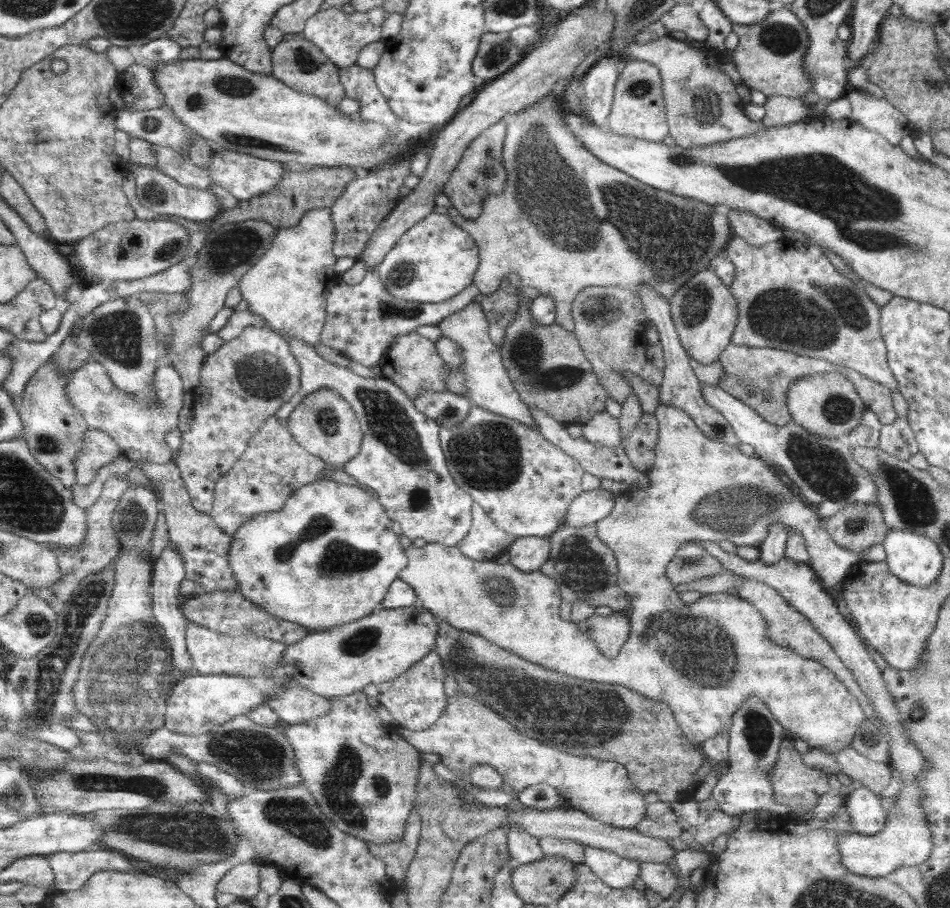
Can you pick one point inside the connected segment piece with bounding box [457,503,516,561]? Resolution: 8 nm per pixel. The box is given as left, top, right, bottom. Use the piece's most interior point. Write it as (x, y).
(485, 541)

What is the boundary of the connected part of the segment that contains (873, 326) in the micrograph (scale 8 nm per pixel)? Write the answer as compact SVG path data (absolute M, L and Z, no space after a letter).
M733 235L723 252L726 258L731 260L734 265L734 277L732 278L732 285L729 288L738 306L738 322L731 337L731 344L751 348L774 348L799 353L802 356L811 356L812 358L827 360L832 364L839 364L840 366L851 368L853 371L859 372L862 376L887 386L890 390L899 390L897 380L887 363L887 347L882 339L882 335L880 335L879 320L881 319L881 308L860 289L860 286L856 285L852 280L844 276L844 274L840 274L836 271L836 268L825 255L821 247L812 242L788 238L773 240L772 242L767 242L760 246L754 246L753 244L748 244L743 238Z

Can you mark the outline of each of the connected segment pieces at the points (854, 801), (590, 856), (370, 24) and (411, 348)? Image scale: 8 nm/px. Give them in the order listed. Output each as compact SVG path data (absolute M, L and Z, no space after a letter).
M854 785L846 796L844 810L847 814L846 833L872 836L884 831L887 813L880 804L880 793L874 793L866 787Z
M585 844L581 845L585 848L583 864L600 878L602 882L614 889L633 888L632 883L639 878L640 874L639 860L621 857L603 848L586 846Z
M380 6L368 12L356 11L351 15L346 15L344 8L320 9L306 21L302 33L303 37L317 45L338 69L346 68L357 64L360 48L379 43L385 15L385 10Z
M417 333L399 335L395 338L386 354L379 360L382 376L399 386L412 401L419 396L421 390L442 392L447 390L447 368L442 362L432 340Z

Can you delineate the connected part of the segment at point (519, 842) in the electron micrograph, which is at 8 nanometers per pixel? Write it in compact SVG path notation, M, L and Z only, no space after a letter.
M516 823L504 827L504 832L508 837L508 850L510 851L510 856L518 864L528 864L536 860L542 860L545 857L544 851L539 845L539 840L528 834Z

